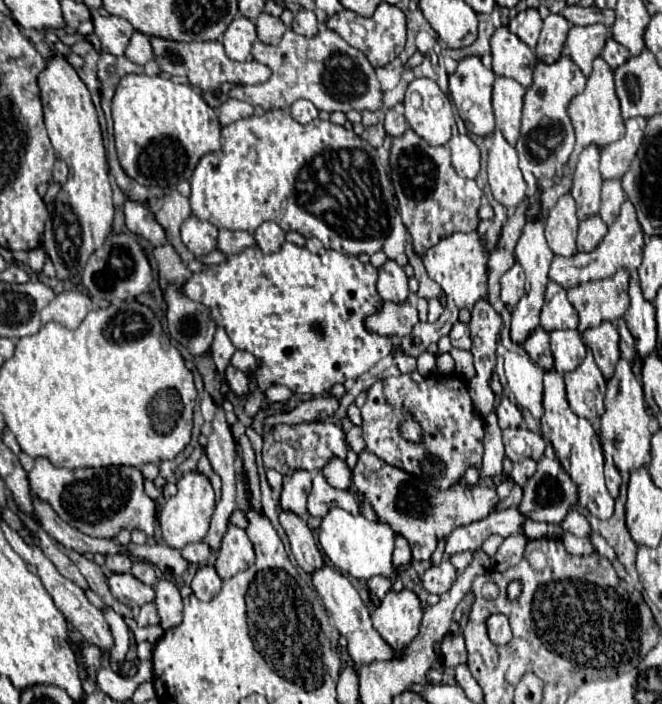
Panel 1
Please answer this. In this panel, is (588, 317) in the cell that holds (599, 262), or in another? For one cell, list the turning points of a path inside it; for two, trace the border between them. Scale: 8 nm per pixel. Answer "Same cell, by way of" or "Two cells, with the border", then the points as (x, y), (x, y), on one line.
Two cells, with the border (579, 284), (584, 284), (585, 282), (589, 282), (589, 280), (600, 280), (603, 278), (613, 277), (621, 268), (628, 268), (634, 275)

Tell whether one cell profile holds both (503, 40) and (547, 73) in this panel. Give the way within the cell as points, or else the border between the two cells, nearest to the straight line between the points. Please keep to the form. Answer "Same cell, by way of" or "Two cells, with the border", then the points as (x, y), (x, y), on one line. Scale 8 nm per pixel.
Two cells, with the border (526, 89), (530, 88), (531, 84), (533, 84), (533, 72), (538, 61)

